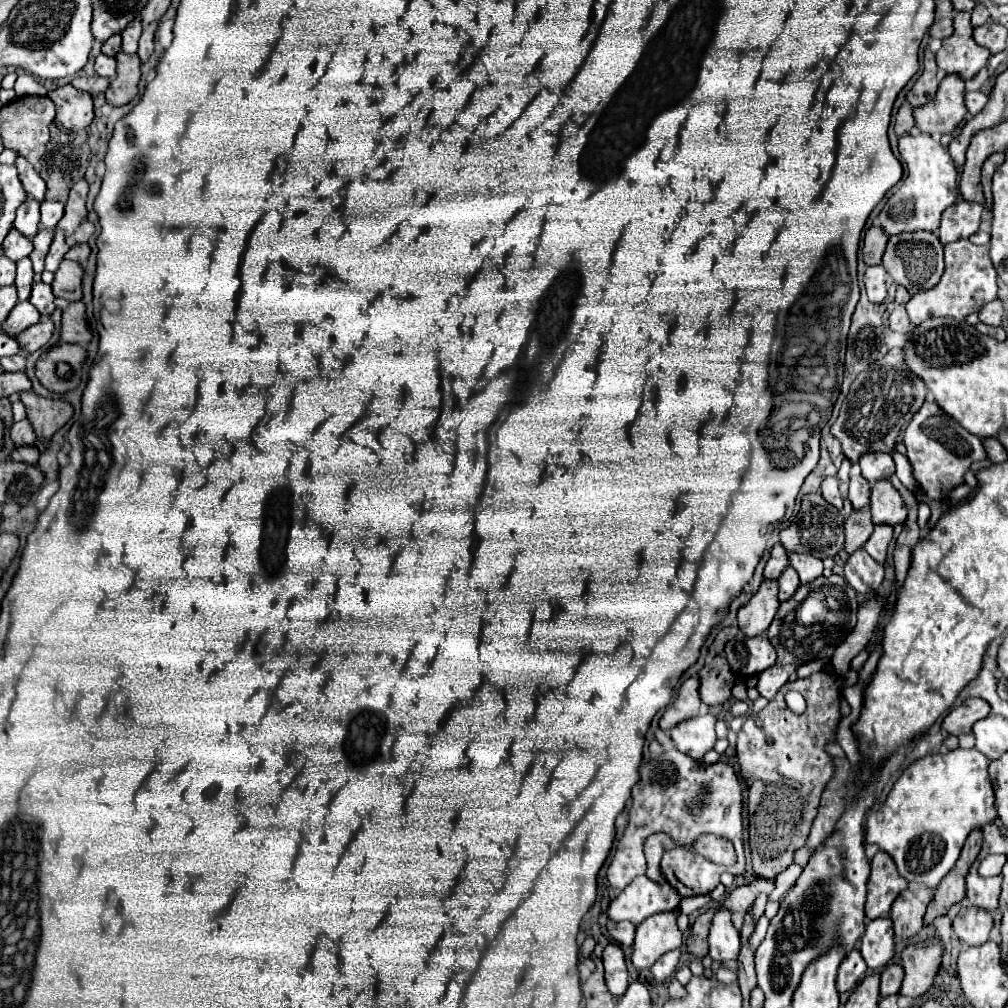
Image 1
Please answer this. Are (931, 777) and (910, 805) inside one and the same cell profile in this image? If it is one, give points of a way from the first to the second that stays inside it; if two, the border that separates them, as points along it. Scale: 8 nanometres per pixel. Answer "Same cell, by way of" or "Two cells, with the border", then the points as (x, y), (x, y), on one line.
Same cell, by way of (926, 793)

